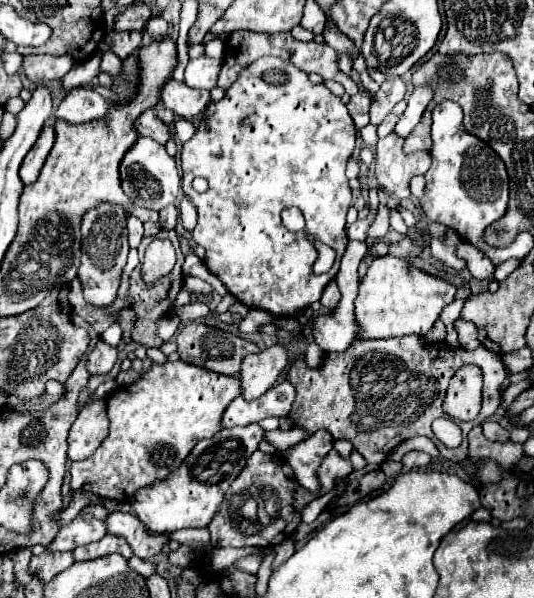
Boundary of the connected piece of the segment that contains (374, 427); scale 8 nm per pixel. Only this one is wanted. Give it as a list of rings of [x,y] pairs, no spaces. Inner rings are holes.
[[[407,335],[407,337],[397,337],[397,339],[357,341],[343,353],[325,353],[321,357],[319,367],[309,367],[305,363],[305,353],[301,353],[301,355],[297,355],[295,363],[289,367],[285,379],[291,381],[291,385],[295,385],[295,389],[297,389],[297,399],[289,413],[293,427],[303,429],[307,435],[313,435],[315,431],[325,429],[333,435],[333,439],[349,441],[353,445],[353,449],[365,457],[369,467],[379,467],[387,459],[391,449],[395,449],[401,441],[405,441],[409,437],[417,437],[417,435],[431,437],[433,443],[437,445],[439,453],[445,459],[463,461],[467,457],[467,433],[475,425],[481,425],[481,421],[485,417],[493,415],[501,403],[501,395],[497,393],[497,387],[505,381],[505,371],[503,371],[499,357],[495,353],[487,351],[485,347],[477,347],[475,351],[461,349],[453,355],[445,343],[419,345],[417,335]],[[465,365],[477,365],[483,373],[483,405],[481,405],[479,415],[473,421],[461,425],[463,443],[457,449],[449,449],[441,441],[437,441],[437,437],[431,431],[431,423],[433,423],[433,419],[445,415],[441,405],[443,405],[445,393],[447,393],[447,385],[449,385],[451,377]]]

